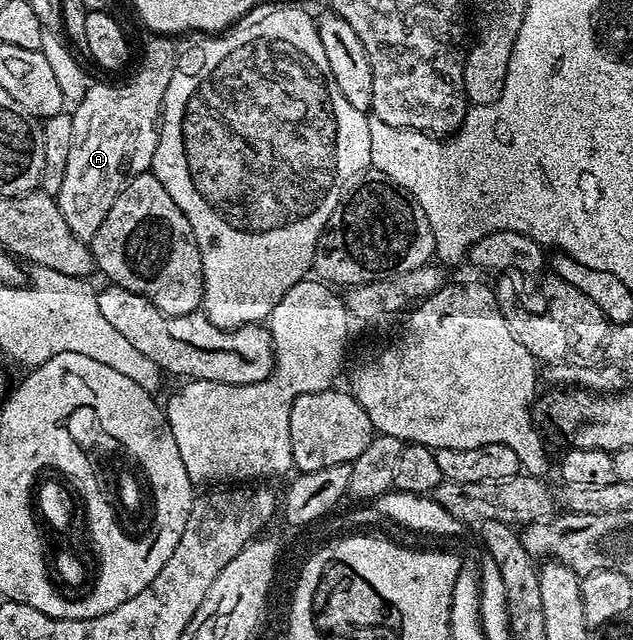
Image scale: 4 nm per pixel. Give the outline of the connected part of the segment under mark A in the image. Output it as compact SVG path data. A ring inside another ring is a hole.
M150 36L142 54L142 63L138 66L138 75L131 82L122 82L119 86L109 86L106 82L87 85L86 95L73 107L72 148L68 148L68 168L64 168L64 184L60 184L56 197L64 224L68 224L77 238L94 238L96 228L104 224L104 216L108 216L108 208L112 208L116 196L126 185L128 175L145 174L153 167L164 92L172 80L175 53L175 43L169 37Z

